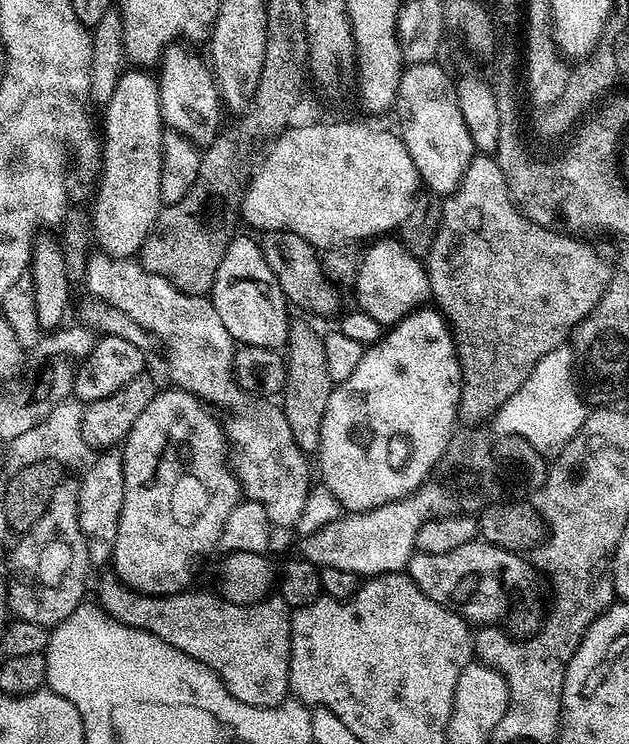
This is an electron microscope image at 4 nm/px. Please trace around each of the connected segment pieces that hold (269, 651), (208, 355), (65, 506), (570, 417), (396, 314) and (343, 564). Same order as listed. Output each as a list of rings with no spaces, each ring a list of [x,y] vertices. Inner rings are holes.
[[[115,574],[104,576],[97,586],[98,603],[109,616],[120,625],[130,627],[150,635],[157,636],[170,646],[177,648],[190,658],[207,666],[211,672],[220,676],[226,690],[238,702],[246,706],[259,708],[277,708],[279,704],[289,699],[288,667],[290,666],[290,609],[284,599],[278,594],[260,598],[257,604],[253,602],[233,602],[224,599],[223,595],[212,592],[196,592],[185,590],[175,592],[173,596],[147,596],[136,592],[130,586],[120,581]]]
[[[103,254],[97,257],[88,265],[88,276],[96,276],[100,283],[93,286],[91,295],[134,318],[138,326],[153,332],[163,347],[168,347],[171,383],[175,387],[192,393],[209,406],[237,408],[244,415],[232,428],[230,426],[230,463],[243,495],[266,506],[266,514],[277,529],[295,529],[310,491],[309,459],[298,442],[294,442],[283,407],[276,405],[275,408],[272,402],[256,403],[253,397],[233,383],[234,341],[226,326],[222,326],[222,318],[218,318],[218,310],[214,310],[211,299],[207,295],[190,296],[178,290],[166,278],[146,271],[143,264],[135,259]]]
[[[61,479],[58,486],[54,486],[48,512],[38,518],[38,522],[28,532],[19,537],[16,544],[16,553],[12,556],[12,576],[10,575],[10,587],[8,590],[8,603],[11,611],[19,619],[31,624],[43,624],[55,626],[67,618],[72,611],[85,599],[84,587],[88,584],[88,544],[82,534],[80,525],[80,480]]]
[[[568,346],[550,350],[550,354],[534,366],[526,382],[496,411],[500,428],[507,429],[507,436],[521,436],[540,453],[550,454],[563,449],[574,434],[578,434],[590,408],[584,405],[585,397],[576,393],[572,368],[574,372],[574,353]]]
[[[376,238],[365,248],[368,249],[359,257],[356,270],[357,305],[359,311],[370,314],[379,324],[391,326],[429,299],[428,269],[396,238]]]
[[[421,484],[410,496],[369,512],[354,512],[333,524],[303,537],[303,559],[320,568],[350,570],[362,578],[381,576],[387,572],[404,572],[416,552],[418,526],[432,516],[443,516],[449,510],[447,497],[435,487]]]

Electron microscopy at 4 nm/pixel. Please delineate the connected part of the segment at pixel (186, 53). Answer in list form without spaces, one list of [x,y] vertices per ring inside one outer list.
[[[173,42],[165,48],[164,55],[160,57],[158,61],[160,109],[165,125],[171,131],[181,132],[198,146],[207,146],[221,135],[222,101],[220,92],[216,89],[216,78],[212,75],[209,61],[203,55],[200,57],[192,48],[195,47],[184,42]]]

